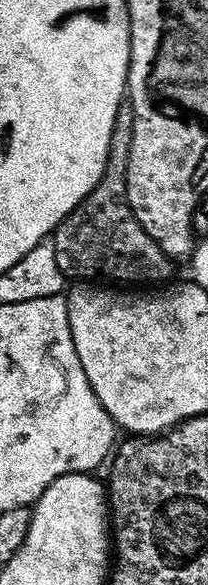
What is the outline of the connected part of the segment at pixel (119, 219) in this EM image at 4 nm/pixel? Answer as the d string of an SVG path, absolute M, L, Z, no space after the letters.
M125 99L120 102L116 112L106 167L98 183L86 195L86 199L82 199L82 203L70 211L70 215L60 220L54 230L54 251L57 252L58 267L65 278L83 279L88 283L125 281L128 287L144 287L147 281L164 283L169 280L167 277L172 273L167 257L169 254L158 247L150 235L146 235L128 202L128 160L133 127L132 102Z

